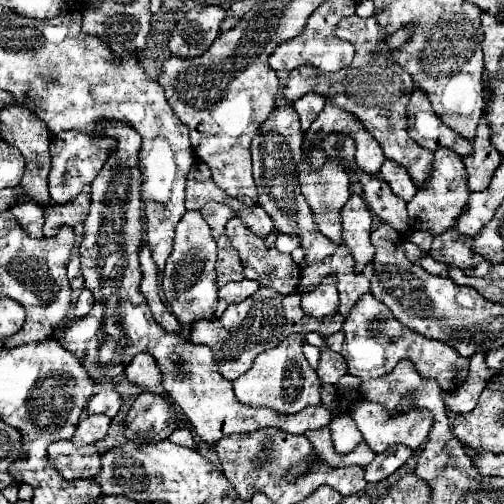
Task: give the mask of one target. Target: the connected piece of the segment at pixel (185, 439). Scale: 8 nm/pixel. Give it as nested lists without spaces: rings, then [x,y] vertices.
[[[177,426],[175,432],[171,434],[169,442],[175,442],[175,444],[187,446],[187,448],[195,448],[197,446],[197,442],[195,442],[195,438],[193,438],[193,434],[191,434],[191,430],[187,426]]]

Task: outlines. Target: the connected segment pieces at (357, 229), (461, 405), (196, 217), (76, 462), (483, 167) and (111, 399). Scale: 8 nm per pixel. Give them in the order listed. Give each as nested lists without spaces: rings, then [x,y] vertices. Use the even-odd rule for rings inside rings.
[[[353,194],[341,210],[343,224],[343,244],[351,250],[355,258],[355,272],[361,272],[369,262],[373,262],[375,248],[369,240],[371,234],[371,210],[359,194]]]
[[[483,352],[473,354],[471,358],[471,372],[467,382],[463,382],[455,392],[445,392],[443,400],[447,410],[459,414],[459,412],[471,412],[471,408],[477,404],[479,394],[485,388],[485,382],[491,378],[491,370],[487,370],[487,364],[483,362]]]
[[[187,210],[175,228],[173,252],[163,270],[163,292],[171,312],[183,326],[191,326],[197,320],[213,320],[217,306],[217,278],[215,278],[217,244],[211,236],[209,224],[201,212]]]
[[[59,440],[47,448],[47,454],[59,474],[67,480],[93,478],[101,470],[99,452],[93,444],[75,448],[69,440]]]
[[[485,120],[479,122],[477,136],[473,140],[473,154],[463,158],[463,164],[469,174],[469,192],[479,192],[487,190],[495,168],[499,168],[499,162],[503,160],[501,154],[491,146],[489,142],[489,126]]]
[[[103,390],[97,392],[95,396],[91,396],[89,404],[87,404],[87,414],[105,414],[109,418],[113,418],[121,408],[121,398],[115,390]]]

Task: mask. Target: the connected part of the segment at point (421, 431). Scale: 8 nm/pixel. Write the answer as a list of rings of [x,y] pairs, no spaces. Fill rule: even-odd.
[[[359,400],[353,406],[353,412],[349,412],[351,418],[355,420],[359,432],[363,434],[363,440],[371,446],[371,450],[375,452],[383,452],[389,450],[393,444],[405,444],[411,450],[417,450],[421,446],[421,442],[427,438],[431,424],[433,424],[433,414],[429,410],[419,410],[413,408],[401,416],[391,416],[383,406],[377,406],[375,402],[367,402],[367,400]]]

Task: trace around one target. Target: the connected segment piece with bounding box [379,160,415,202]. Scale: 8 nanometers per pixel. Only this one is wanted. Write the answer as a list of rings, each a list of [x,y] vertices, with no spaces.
[[[385,160],[385,164],[379,170],[381,178],[391,186],[391,190],[401,196],[405,202],[409,202],[415,194],[415,182],[411,182],[411,176],[407,174],[407,170],[403,170],[397,162]]]

